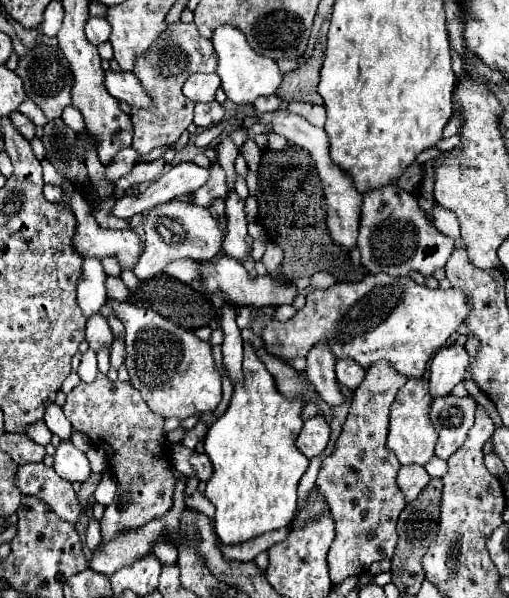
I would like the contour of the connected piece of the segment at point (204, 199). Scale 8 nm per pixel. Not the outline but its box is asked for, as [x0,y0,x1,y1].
[194,151,226,207]

